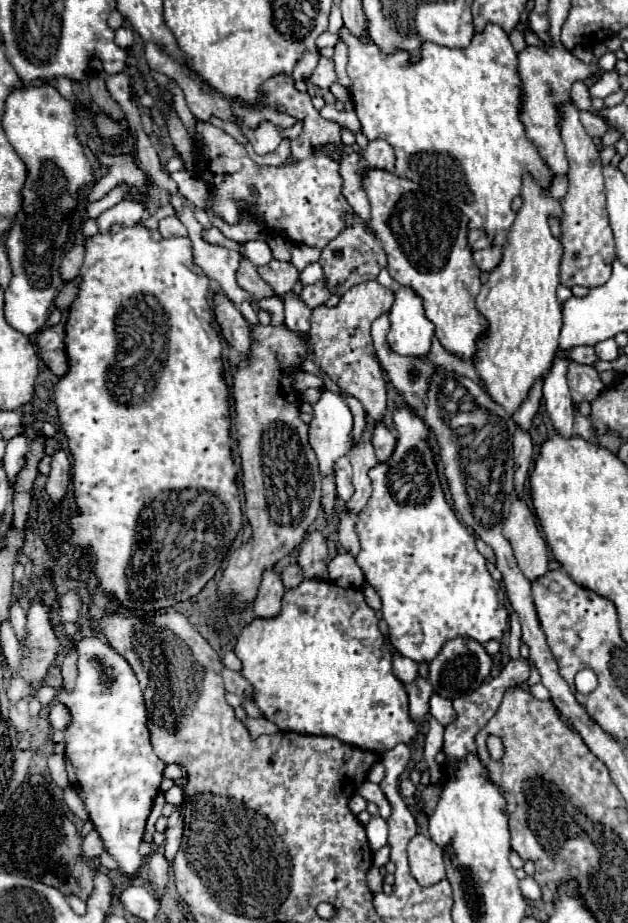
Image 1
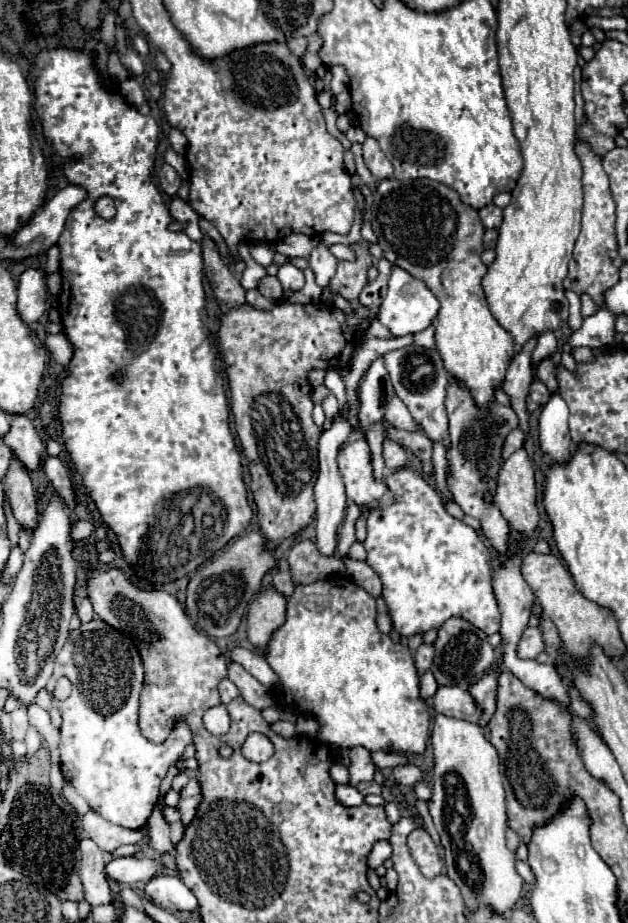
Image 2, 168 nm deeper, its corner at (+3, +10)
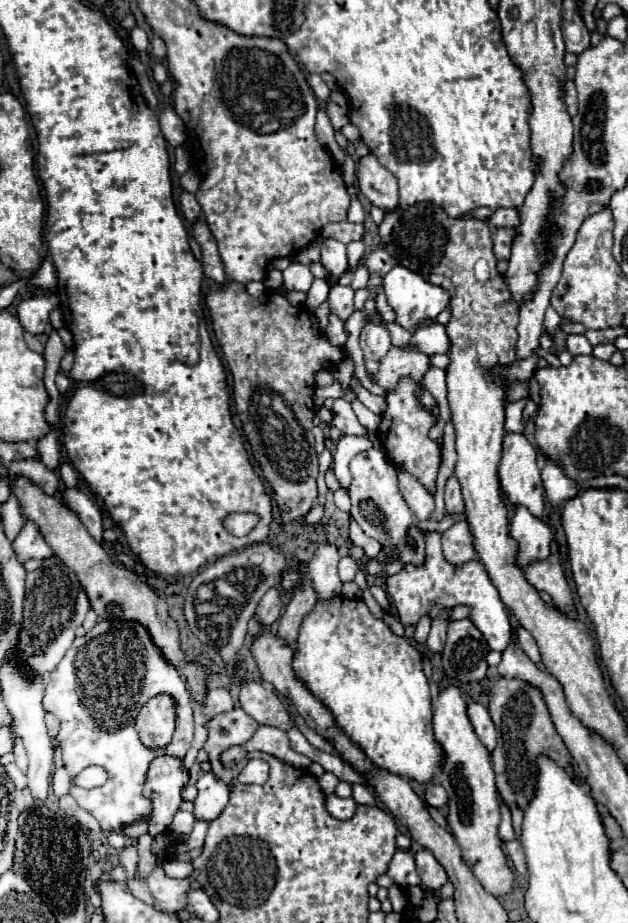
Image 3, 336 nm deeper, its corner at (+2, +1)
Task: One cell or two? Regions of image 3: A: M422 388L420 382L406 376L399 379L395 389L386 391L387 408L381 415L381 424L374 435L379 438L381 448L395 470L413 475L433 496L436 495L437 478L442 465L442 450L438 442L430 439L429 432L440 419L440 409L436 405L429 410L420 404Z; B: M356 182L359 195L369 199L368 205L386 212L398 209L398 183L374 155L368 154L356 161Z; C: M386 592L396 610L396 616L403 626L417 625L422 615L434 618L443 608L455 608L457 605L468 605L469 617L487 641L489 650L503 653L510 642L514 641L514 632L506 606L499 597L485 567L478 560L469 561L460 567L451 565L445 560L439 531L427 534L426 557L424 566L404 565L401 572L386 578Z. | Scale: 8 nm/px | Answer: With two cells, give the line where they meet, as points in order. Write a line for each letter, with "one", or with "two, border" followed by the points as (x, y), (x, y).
A: one
B: one
C: one

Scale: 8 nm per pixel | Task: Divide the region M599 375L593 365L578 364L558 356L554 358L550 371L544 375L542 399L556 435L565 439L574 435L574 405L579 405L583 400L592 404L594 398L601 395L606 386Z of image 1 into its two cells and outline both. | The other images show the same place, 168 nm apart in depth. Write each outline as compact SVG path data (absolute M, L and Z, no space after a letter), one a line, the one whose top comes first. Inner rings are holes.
M556 357L544 375L542 399L556 435L569 439L574 435L574 402L567 382L569 359Z
M569 361L566 377L574 405L583 400L592 404L594 398L601 395L606 386L599 375L593 365Z

